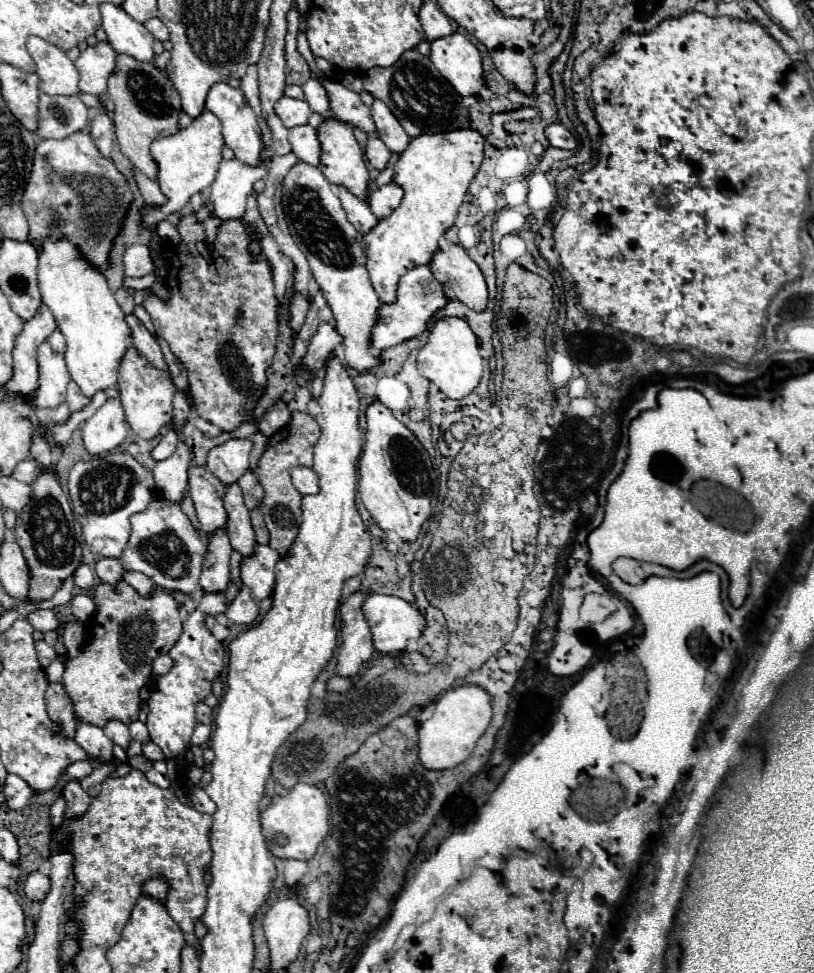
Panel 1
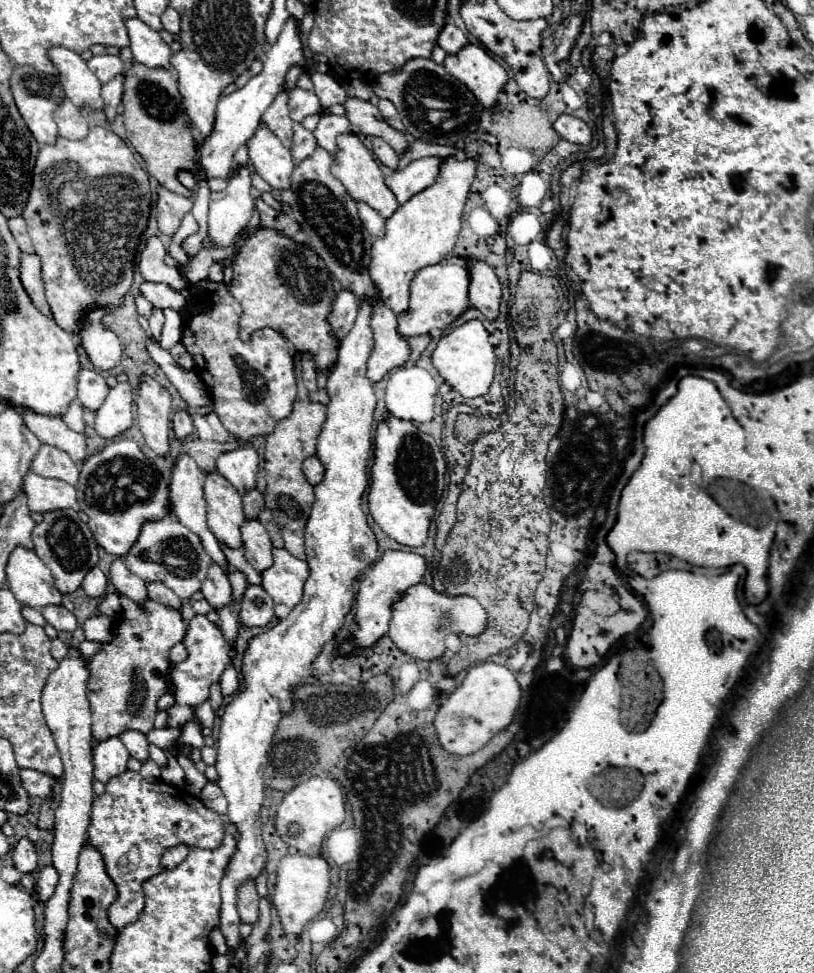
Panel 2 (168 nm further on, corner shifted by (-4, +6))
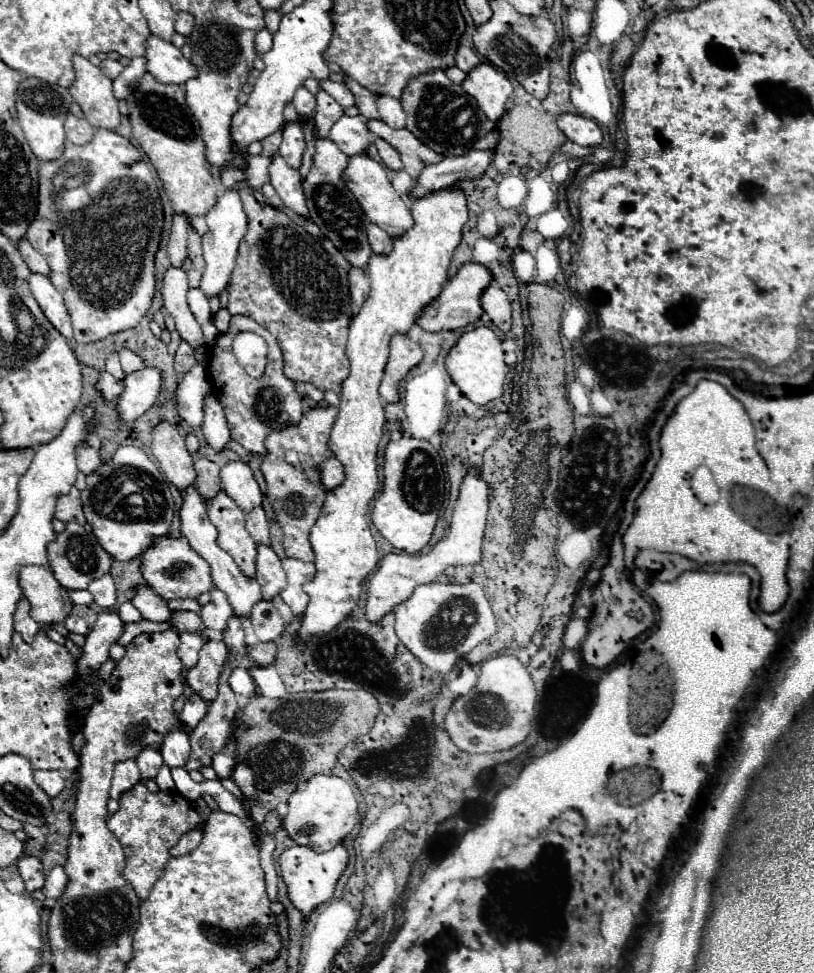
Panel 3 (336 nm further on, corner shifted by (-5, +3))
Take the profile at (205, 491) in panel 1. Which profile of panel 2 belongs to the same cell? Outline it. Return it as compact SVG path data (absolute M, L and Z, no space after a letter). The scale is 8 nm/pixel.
M219 472L205 476L205 502L207 524L215 538L231 548L241 546L241 524L245 520L241 494Z

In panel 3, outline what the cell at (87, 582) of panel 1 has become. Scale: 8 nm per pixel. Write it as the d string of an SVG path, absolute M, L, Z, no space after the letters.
M104 575L88 585L88 591L94 595L94 603L102 609L110 609L116 603L116 589L110 575Z

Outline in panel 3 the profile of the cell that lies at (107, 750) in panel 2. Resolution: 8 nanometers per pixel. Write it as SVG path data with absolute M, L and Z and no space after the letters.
M124 761L116 765L114 771L114 779L112 779L112 789L110 789L110 797L112 799L120 799L122 793L130 791L136 783L140 783L140 769L136 767L134 761Z

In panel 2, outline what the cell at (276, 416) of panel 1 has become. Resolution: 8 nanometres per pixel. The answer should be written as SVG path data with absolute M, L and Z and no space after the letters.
M205 280L205 282L195 284L195 290L199 294L193 302L191 314L183 320L185 328L181 334L181 344L187 348L187 352L195 360L197 370L207 372L207 374L199 374L199 378L203 380L203 384L209 388L213 396L213 408L219 420L239 440L249 440L253 436L271 434L275 424L291 414L293 402L297 396L297 384L295 384L295 374L293 374L295 346L289 344L289 340L279 330L273 330L273 328L261 328L259 332L253 334L249 342L241 342L237 336L237 318L241 314L241 306L231 296L229 284Z

